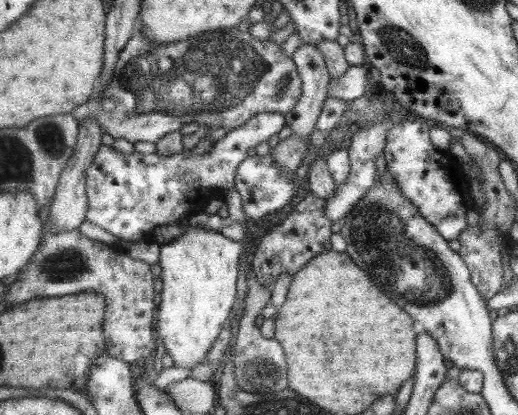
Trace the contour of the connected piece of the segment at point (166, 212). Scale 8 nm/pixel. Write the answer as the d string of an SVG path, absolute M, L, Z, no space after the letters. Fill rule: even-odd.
M259 113L255 114L241 127L227 131L227 133L216 142L205 154L195 157L188 157L184 151L161 157L157 153L139 153L130 154L119 153L113 146L99 144L91 165L85 172L85 196L87 196L87 209L85 212L85 221L101 227L103 231L111 233L115 237L131 242L145 242L153 240L153 229L161 225L169 225L177 222L183 213L193 211L195 207L195 195L205 195L211 193L211 189L226 193L234 187L234 177L237 175L238 165L245 160L248 148L254 148L258 143L267 141L271 135L277 133L286 124L283 114L279 113ZM179 203L185 203L185 207L191 209L179 209Z

